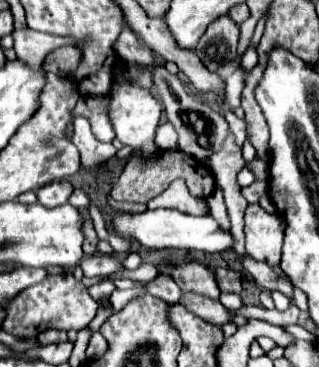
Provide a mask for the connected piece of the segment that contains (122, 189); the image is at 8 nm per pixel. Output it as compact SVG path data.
M166 150L166 152L162 152L162 156L148 160L148 162L130 158L124 172L120 174L118 182L112 188L112 198L116 202L144 202L146 204L148 200L162 194L170 186L170 182L176 178L182 178L186 182L190 194L196 198L208 198L210 192L214 192L214 176L206 164L194 160L192 156L186 156L180 150Z

